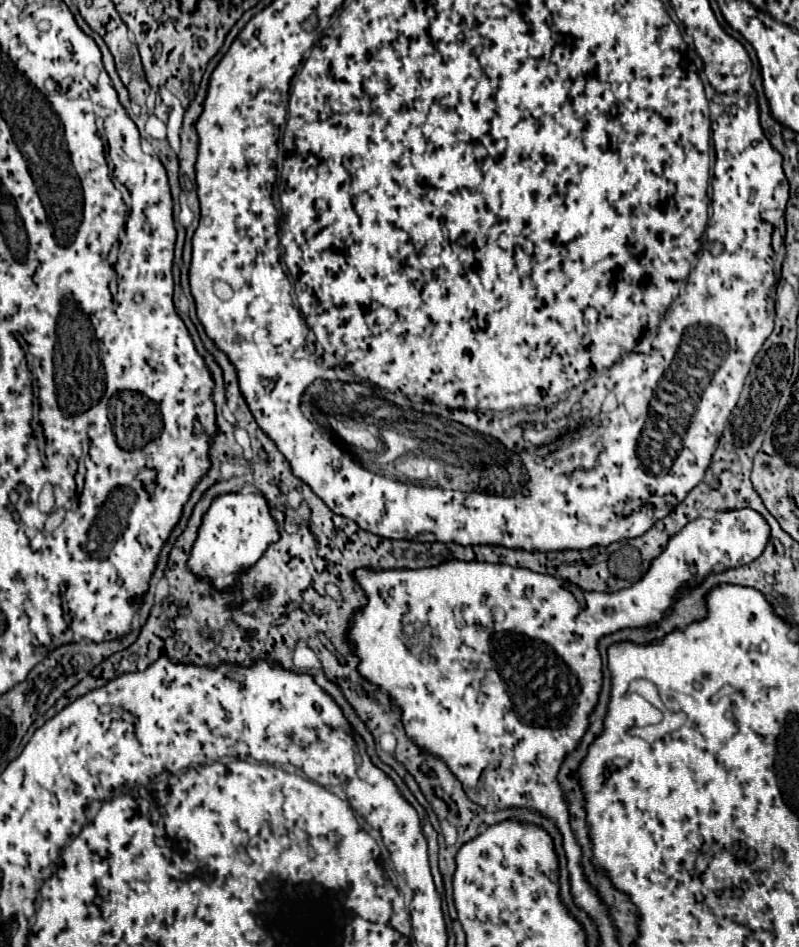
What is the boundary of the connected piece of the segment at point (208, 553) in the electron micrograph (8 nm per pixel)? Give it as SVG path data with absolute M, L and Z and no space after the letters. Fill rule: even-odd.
M225 493L213 499L211 507L203 515L197 539L191 547L187 569L197 579L209 579L213 591L239 593L237 579L243 571L249 571L271 543L279 541L279 529L271 517L267 499L259 493Z

